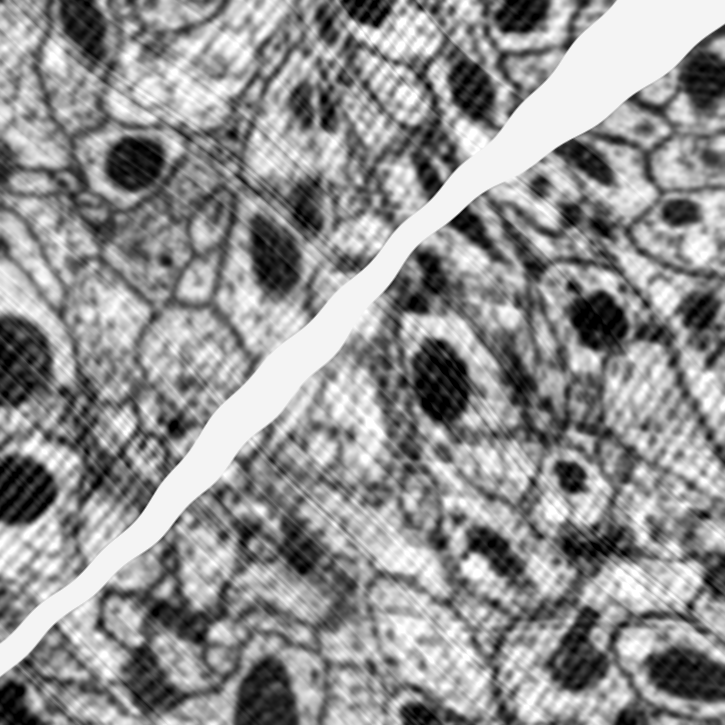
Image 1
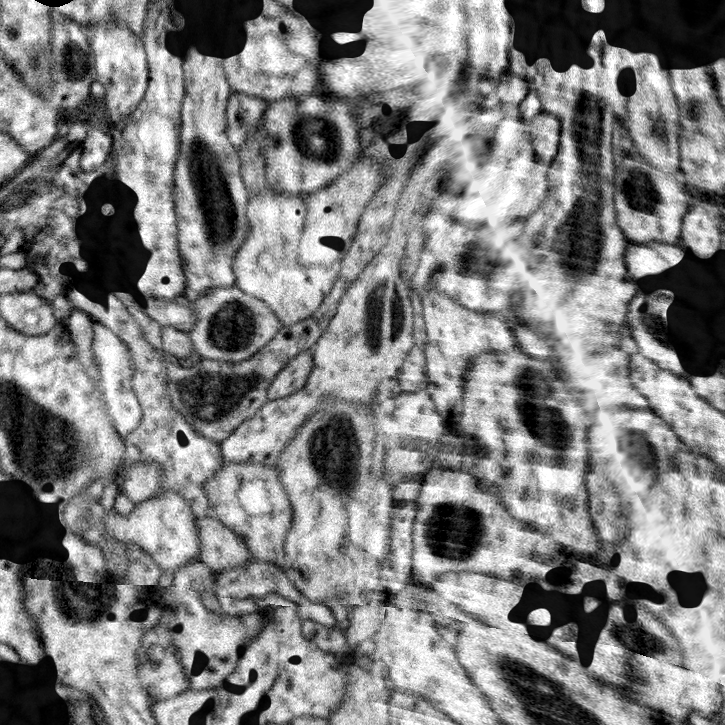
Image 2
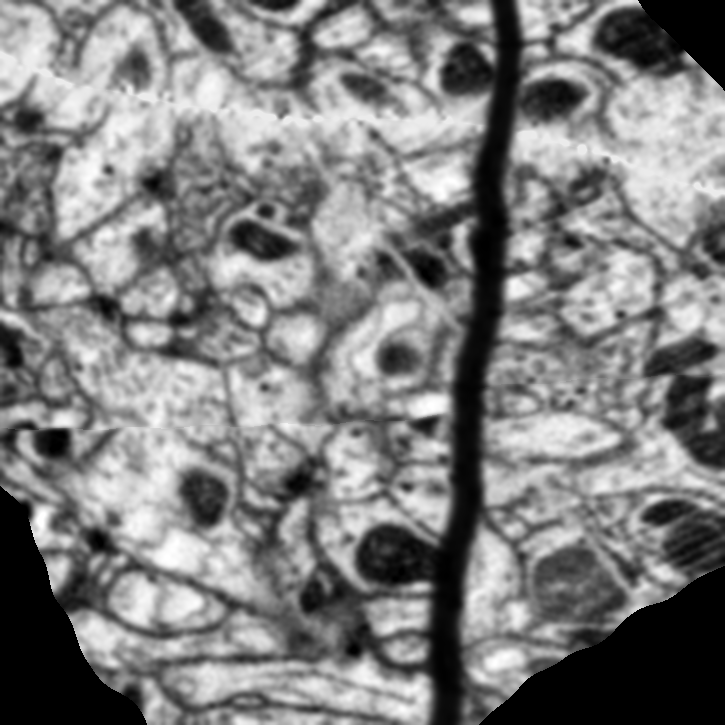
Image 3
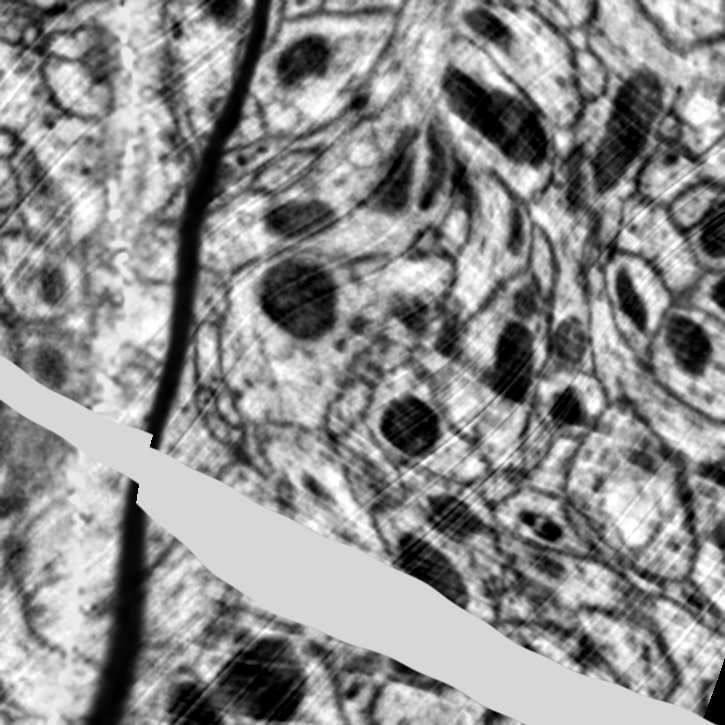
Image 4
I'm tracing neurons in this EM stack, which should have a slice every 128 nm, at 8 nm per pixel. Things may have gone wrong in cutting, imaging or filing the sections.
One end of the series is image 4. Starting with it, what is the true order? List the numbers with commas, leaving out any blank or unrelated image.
4, 2, 1, 3

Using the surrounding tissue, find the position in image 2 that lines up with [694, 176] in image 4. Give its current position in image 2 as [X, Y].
[681, 207]

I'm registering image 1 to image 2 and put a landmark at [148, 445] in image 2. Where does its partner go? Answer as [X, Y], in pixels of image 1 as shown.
[94, 326]

